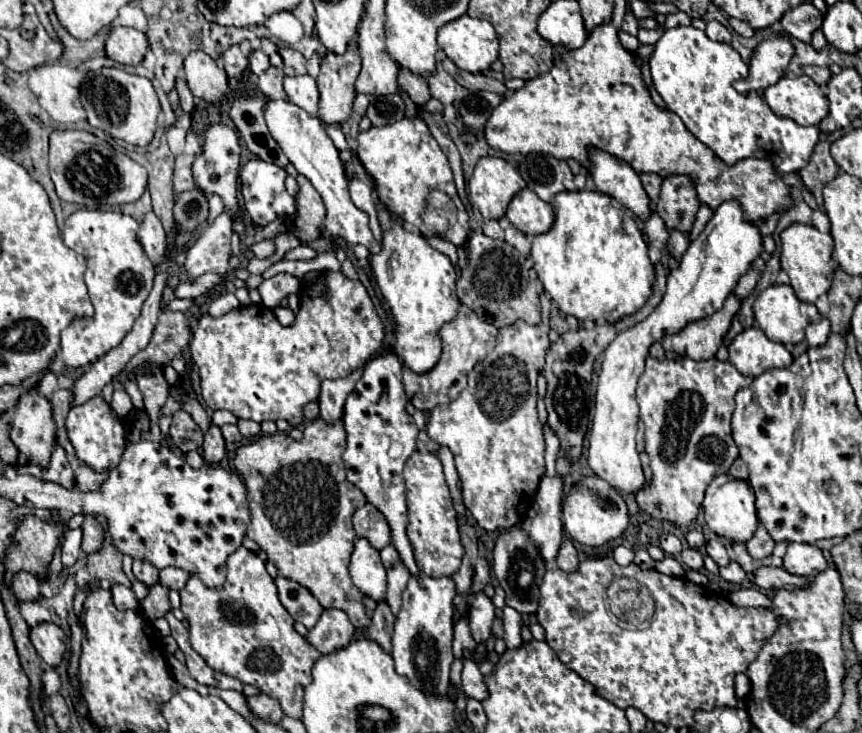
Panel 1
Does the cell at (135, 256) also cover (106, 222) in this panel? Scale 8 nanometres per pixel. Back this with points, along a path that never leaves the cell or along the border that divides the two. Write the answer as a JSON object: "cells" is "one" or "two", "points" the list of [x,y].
{"cells":"one","points":[[127,235]]}

